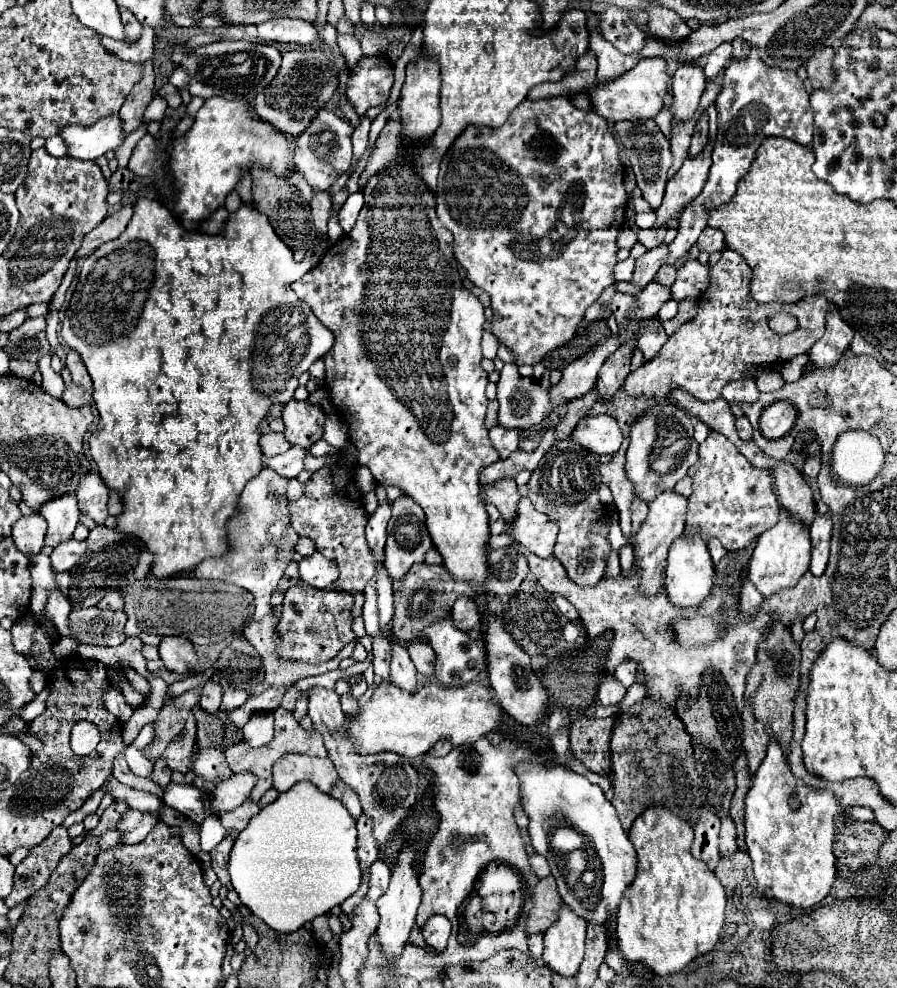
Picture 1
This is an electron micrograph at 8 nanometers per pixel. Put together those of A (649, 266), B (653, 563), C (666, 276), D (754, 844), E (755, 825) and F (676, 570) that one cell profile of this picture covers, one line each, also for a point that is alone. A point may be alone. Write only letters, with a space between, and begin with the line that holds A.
A
B
C
D E
F

